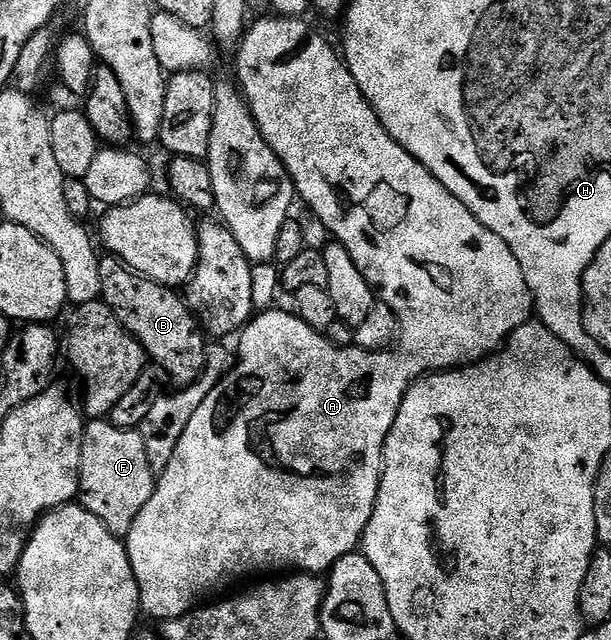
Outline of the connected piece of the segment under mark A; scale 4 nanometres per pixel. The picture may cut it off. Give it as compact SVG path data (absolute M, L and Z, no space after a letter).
M263 16L258 20L252 21L246 27L246 33L242 37L242 41L237 46L239 55L235 58L235 74L237 79L238 89L241 91L243 98L246 99L246 104L251 110L252 118L256 122L257 128L261 132L261 136L268 142L269 148L278 156L281 164L286 168L288 176L294 182L296 195L301 199L310 213L315 214L320 218L328 230L330 237L336 242L340 242L347 249L349 256L353 256L353 264L357 264L357 272L361 272L361 276L365 276L365 280L371 285L375 291L378 301L384 302L390 308L399 321L399 333L397 335L397 347L388 348L382 352L372 352L370 350L361 350L358 348L343 348L340 354L322 354L319 350L303 350L303 334L305 330L298 321L290 320L291 322L282 322L279 318L270 318L267 314L256 313L251 321L246 326L242 327L239 338L239 350L237 346L237 357L234 359L233 365L228 370L227 375L215 385L213 392L209 392L209 396L205 396L205 400L201 400L201 408L197 408L197 412L193 412L193 420L189 420L189 424L185 424L185 432L181 432L181 440L177 440L177 448L173 452L173 456L169 460L169 464L158 475L155 483L155 491L149 500L149 504L145 504L145 508L141 508L141 516L137 516L137 520L133 520L133 528L127 534L125 545L127 547L127 555L129 556L129 564L133 568L133 576L135 583L139 589L139 604L144 615L148 614L151 618L159 618L160 623L169 622L173 618L179 618L182 614L188 614L190 610L196 609L197 603L206 596L210 590L218 588L222 582L227 582L230 578L239 578L242 574L255 574L258 570L275 570L271 572L302 572L304 574L322 575L324 572L330 571L332 566L337 564L337 560L341 560L347 554L354 554L360 549L363 541L363 533L369 524L369 520L373 516L373 508L377 500L377 492L379 491L379 481L383 475L383 449L385 448L385 440L389 436L389 432L393 428L393 420L397 420L397 412L401 408L401 400L405 400L405 396L409 392L409 388L414 386L420 378L440 370L457 370L460 366L469 366L473 362L480 362L482 358L488 354L494 354L500 346L506 342L507 338L517 328L521 328L521 324L525 324L532 317L533 303L531 293L525 284L525 276L521 264L517 264L517 256L513 256L513 252L509 252L509 244L505 244L505 240L501 240L501 236L497 236L493 232L489 232L489 228L485 228L485 224L481 224L481 220L477 220L477 216L473 216L473 212L469 212L469 208L465 208L465 204L461 204L461 200L457 200L457 196L453 196L453 192L449 192L449 188L445 188L445 184L438 182L433 175L409 152L405 152L405 148L401 148L401 144L397 144L397 140L393 140L393 136L389 136L389 132L385 132L385 128L381 124L381 120L377 116L377 112L373 112L373 108L369 104L369 100L365 100L365 96L361 92L361 88L357 88L357 80L353 80L353 76L349 72L346 61L341 57L340 51L335 50L310 26L309 23L303 22L302 17L284 18L282 16Z

